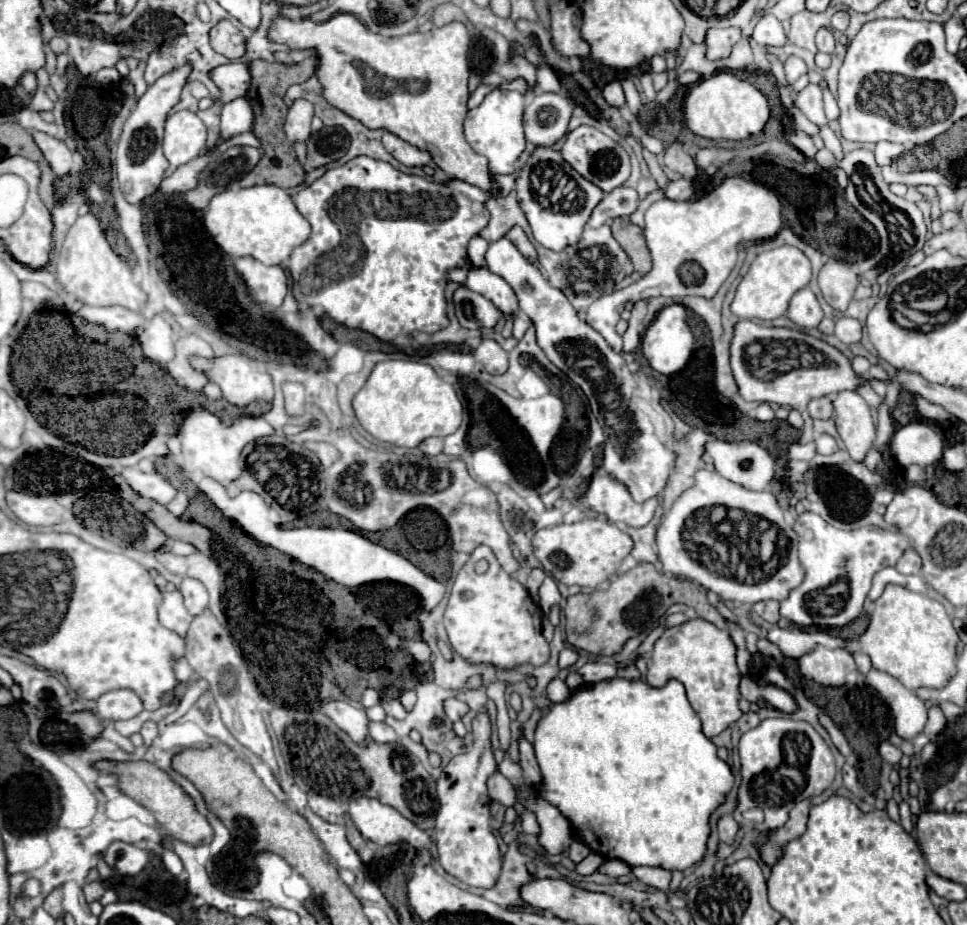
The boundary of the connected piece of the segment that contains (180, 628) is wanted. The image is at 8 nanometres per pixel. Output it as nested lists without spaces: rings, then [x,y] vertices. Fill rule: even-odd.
[[[179,590],[175,592],[165,592],[165,598],[163,598],[163,604],[159,606],[159,622],[177,632],[179,636],[185,636],[187,634],[187,628],[191,624],[193,616],[187,612],[185,604],[183,604],[183,596]]]

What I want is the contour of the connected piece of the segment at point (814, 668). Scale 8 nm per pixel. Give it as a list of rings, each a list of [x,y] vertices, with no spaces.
[[[817,646],[813,652],[801,656],[797,660],[797,666],[803,678],[833,688],[843,686],[847,682],[847,676],[857,670],[853,656],[845,648],[829,650],[823,646]]]

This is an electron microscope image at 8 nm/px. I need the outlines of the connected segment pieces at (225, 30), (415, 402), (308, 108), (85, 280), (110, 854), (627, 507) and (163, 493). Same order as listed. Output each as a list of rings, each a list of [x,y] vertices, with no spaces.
[[[223,20],[217,26],[213,26],[211,44],[215,52],[231,60],[239,60],[245,56],[245,36],[229,20]]]
[[[385,360],[375,364],[365,386],[353,400],[361,426],[377,440],[395,446],[419,446],[429,436],[449,436],[463,420],[463,406],[451,384],[443,382],[429,364]]]
[[[295,100],[285,118],[285,134],[291,142],[303,142],[311,136],[313,104],[309,100]]]
[[[87,212],[75,220],[75,224],[69,228],[65,242],[59,252],[57,262],[57,278],[63,284],[63,288],[73,294],[77,300],[89,304],[89,306],[125,306],[129,310],[139,312],[145,306],[147,296],[143,290],[133,282],[131,268],[113,252],[109,246],[103,228],[99,226],[99,220],[95,214]]]
[[[113,842],[105,852],[103,852],[105,862],[121,876],[135,876],[139,874],[147,862],[149,862],[149,852],[141,850],[133,844],[125,842]]]
[[[595,474],[583,502],[597,514],[607,516],[611,522],[623,522],[627,526],[641,528],[653,520],[653,514],[659,506],[659,496],[639,504],[629,496],[625,484],[613,480],[609,474]]]
[[[125,468],[123,476],[137,494],[141,494],[143,498],[151,498],[159,504],[169,504],[177,496],[177,490],[157,472],[145,474],[137,468]]]

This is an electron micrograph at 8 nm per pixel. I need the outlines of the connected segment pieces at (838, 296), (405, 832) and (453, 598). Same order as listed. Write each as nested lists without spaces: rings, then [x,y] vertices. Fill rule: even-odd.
[[[831,258],[819,270],[819,288],[823,292],[823,298],[837,310],[845,310],[849,306],[857,284],[859,276],[845,262]]]
[[[355,798],[349,802],[349,816],[365,840],[375,844],[409,842],[415,848],[429,848],[431,836],[401,816],[395,808],[381,804],[377,798]]]
[[[477,546],[451,588],[445,628],[453,650],[465,656],[465,660],[489,662],[495,668],[509,670],[525,662],[541,666],[549,660],[549,644],[541,634],[541,618],[541,608],[533,604],[527,590],[501,568],[491,548]],[[481,558],[489,562],[489,570],[485,574],[475,574],[473,564]]]

